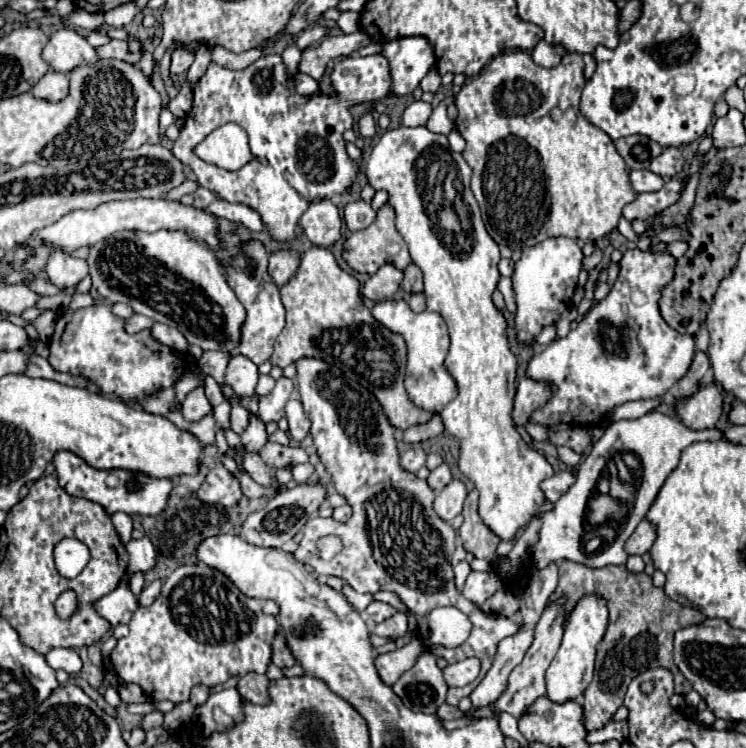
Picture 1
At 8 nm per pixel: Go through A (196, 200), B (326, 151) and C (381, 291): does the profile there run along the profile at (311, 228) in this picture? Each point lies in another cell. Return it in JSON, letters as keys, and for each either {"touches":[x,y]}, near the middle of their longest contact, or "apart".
{"A":"apart","B":{"touches":[310,204]},"C":"apart"}

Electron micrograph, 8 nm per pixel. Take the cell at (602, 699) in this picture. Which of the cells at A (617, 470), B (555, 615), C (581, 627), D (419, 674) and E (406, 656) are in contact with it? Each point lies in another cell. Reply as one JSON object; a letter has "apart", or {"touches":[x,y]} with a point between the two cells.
{"A":{"touches":[589,566]},"B":{"touches":[562,605]},"C":{"touches":[602,636]},"D":"apart","E":"apart"}

